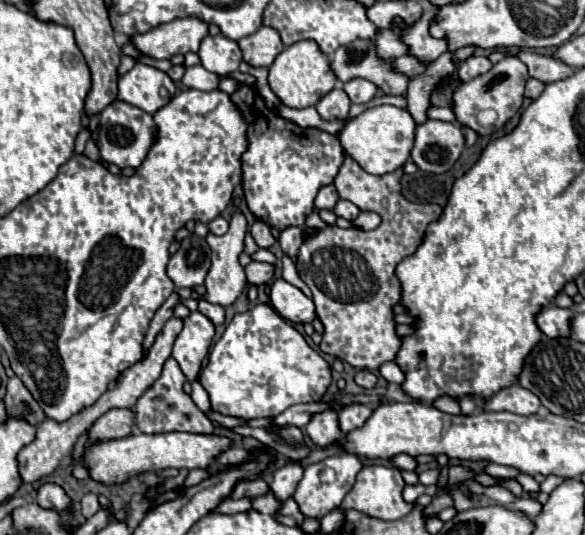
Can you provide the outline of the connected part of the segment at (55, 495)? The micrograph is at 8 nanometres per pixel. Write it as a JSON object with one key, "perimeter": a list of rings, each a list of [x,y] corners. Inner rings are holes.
{"perimeter":[[[45,484],[39,488],[39,496],[37,496],[37,504],[41,508],[53,508],[53,510],[63,510],[69,506],[69,498],[63,492],[63,488],[55,486],[55,484]]]}

